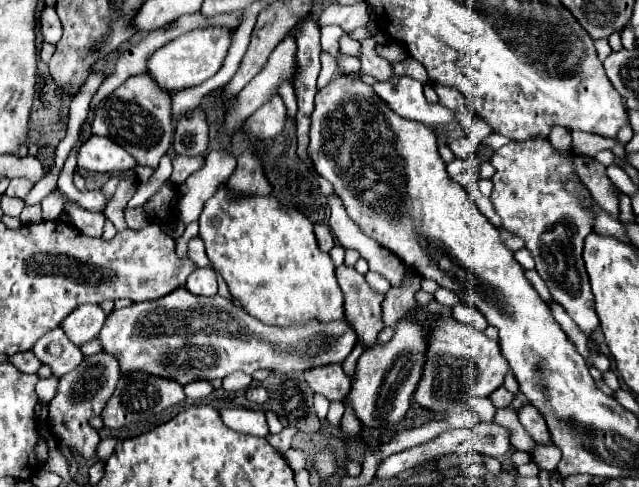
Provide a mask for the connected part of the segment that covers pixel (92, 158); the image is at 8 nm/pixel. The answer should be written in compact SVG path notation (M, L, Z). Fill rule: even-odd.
M92 136L78 152L78 166L90 172L128 172L136 168L136 160L122 146L114 144L110 138Z

